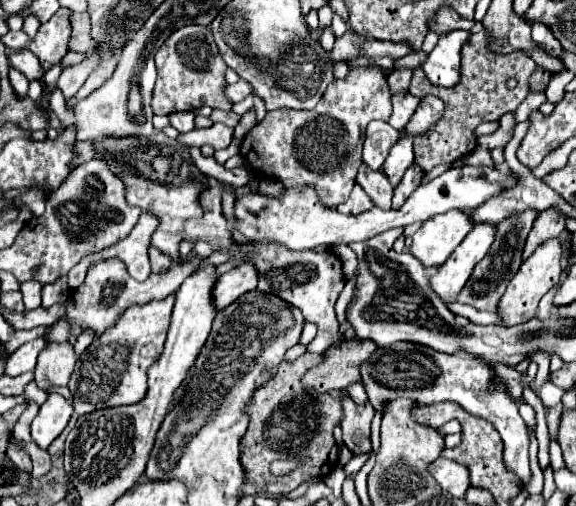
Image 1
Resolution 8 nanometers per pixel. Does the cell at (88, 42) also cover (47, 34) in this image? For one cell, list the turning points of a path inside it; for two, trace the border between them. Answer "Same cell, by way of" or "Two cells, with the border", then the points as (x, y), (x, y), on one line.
Two cells, with the border (68, 52), (67, 46), (71, 38), (71, 27), (69, 20), (71, 12)

